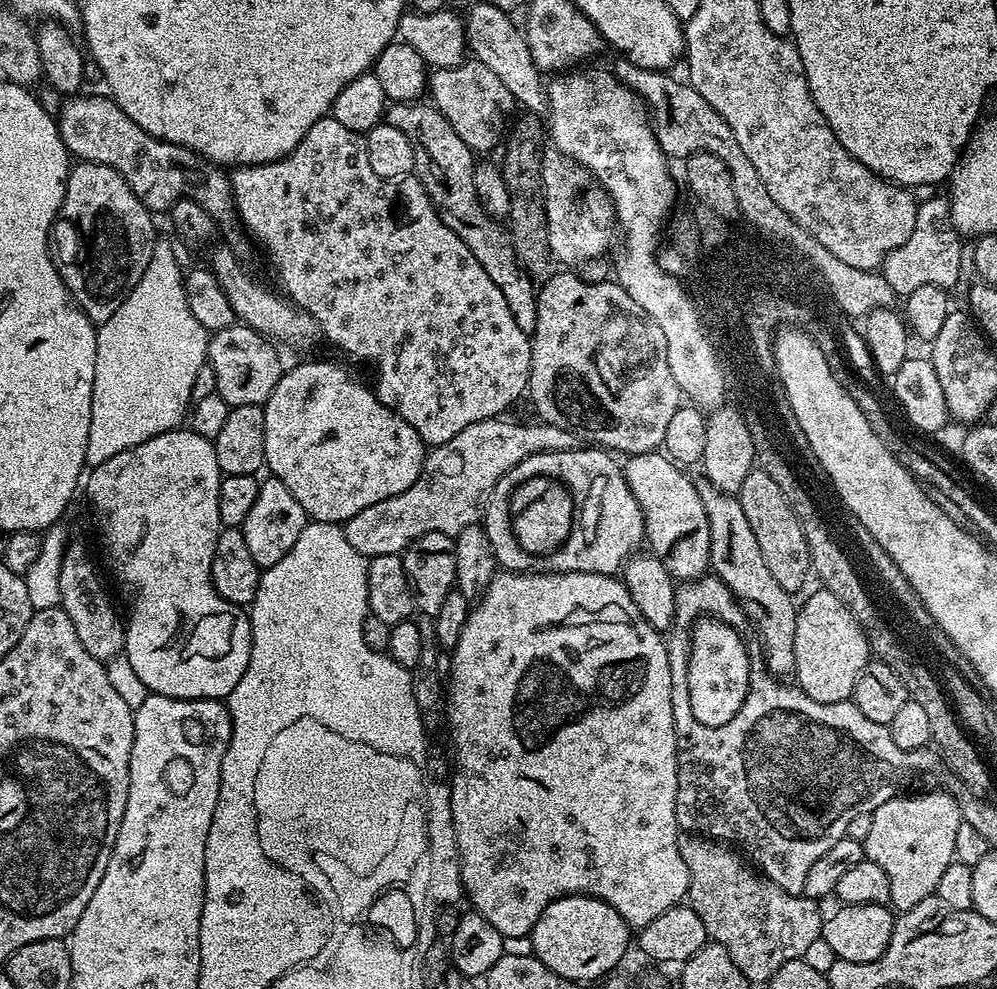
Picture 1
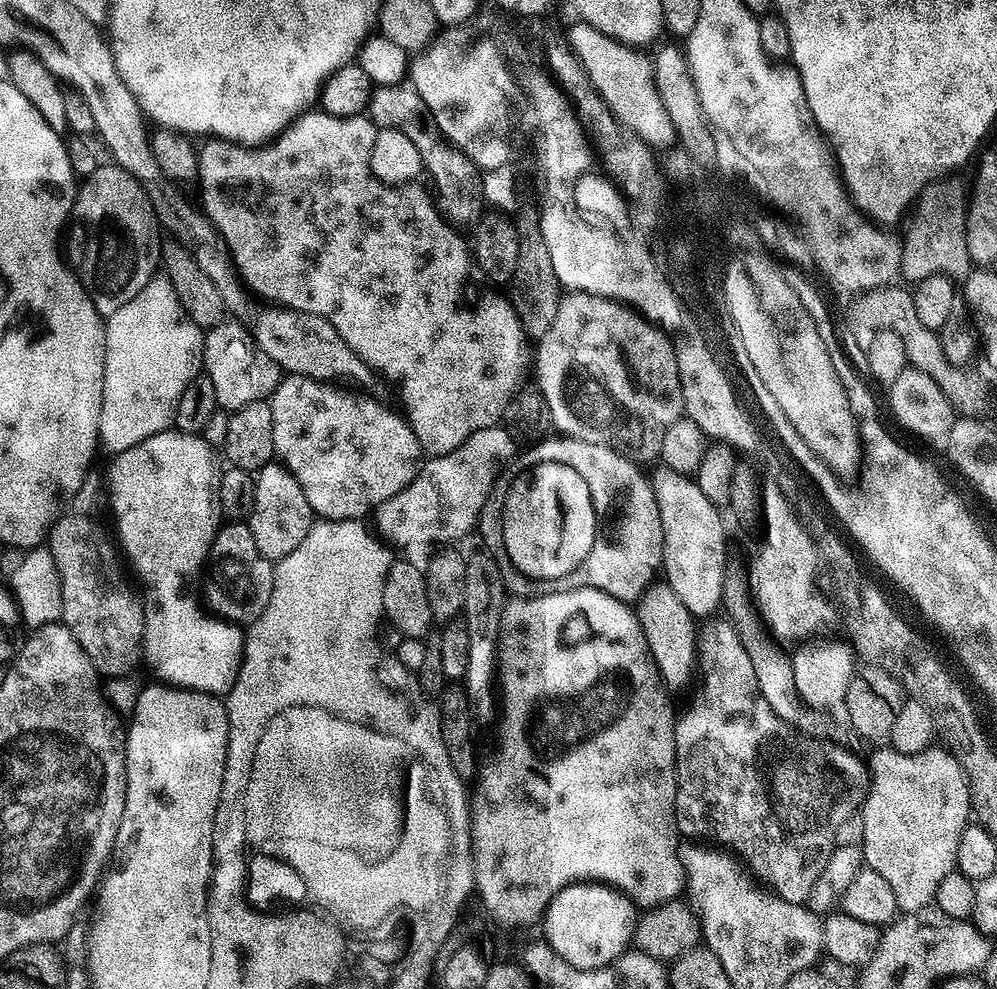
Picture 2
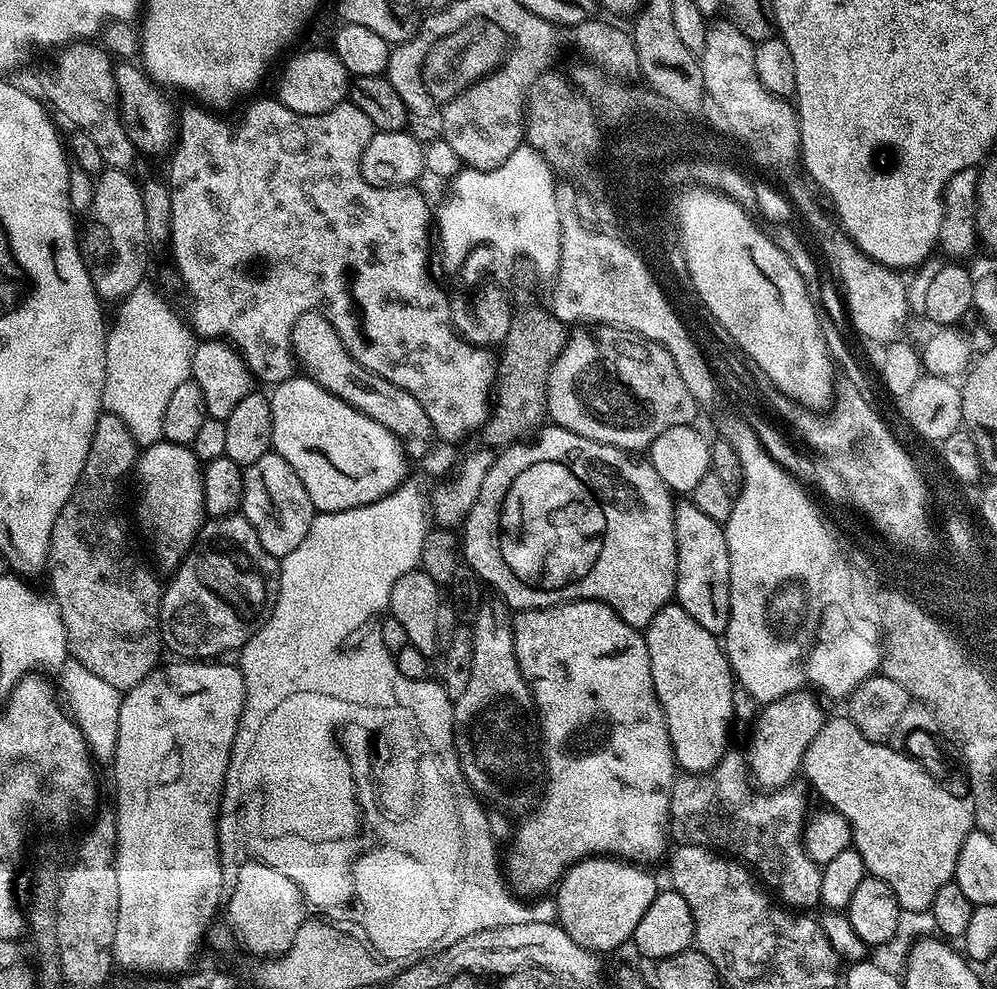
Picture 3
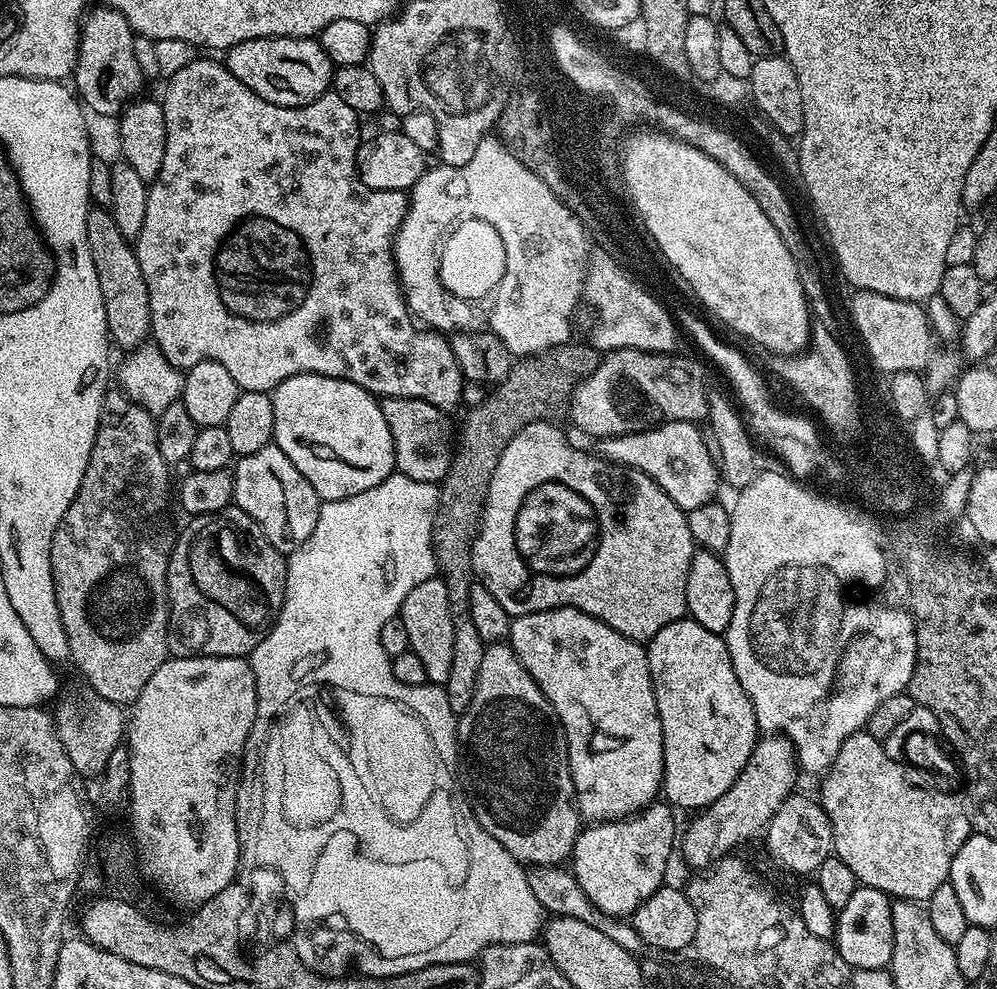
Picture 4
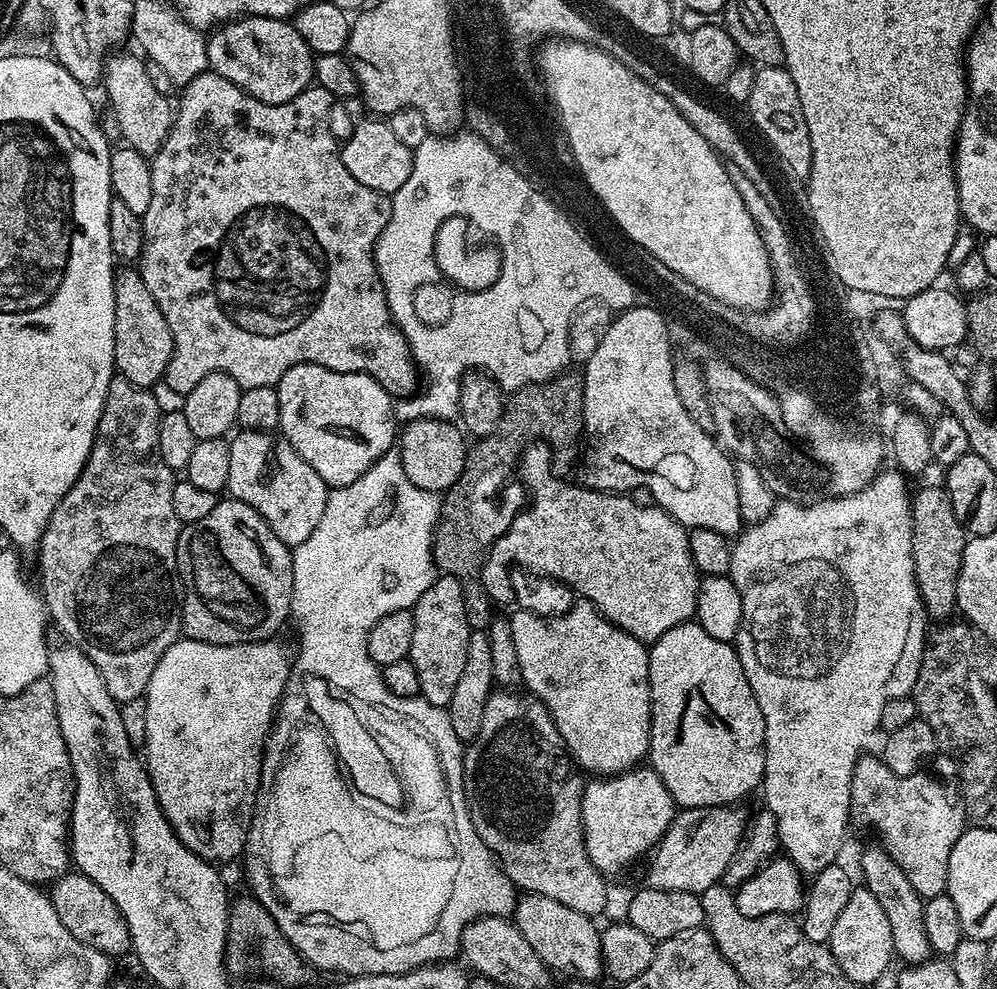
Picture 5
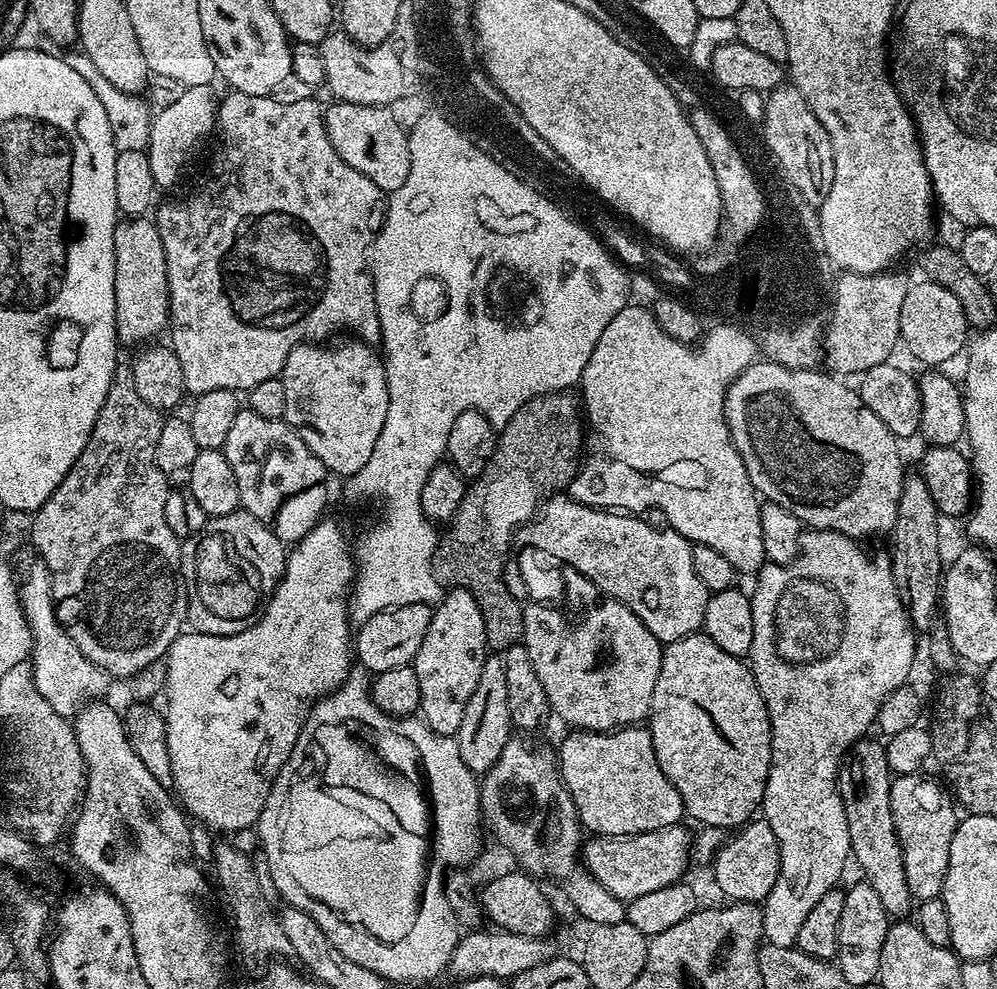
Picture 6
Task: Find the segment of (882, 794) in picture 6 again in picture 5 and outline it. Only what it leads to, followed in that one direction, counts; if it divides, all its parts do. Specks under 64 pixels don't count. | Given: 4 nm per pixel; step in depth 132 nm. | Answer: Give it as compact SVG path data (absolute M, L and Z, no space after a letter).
M873 842L860 856L860 872L864 875L863 887L874 894L874 898L882 905L886 918L890 921L890 938L894 938L893 953L904 959L905 965L921 964L929 959L932 947L926 942L926 925L922 923L922 910L924 909L924 897L910 886L910 878L902 874L902 866L890 858L890 854L879 843Z

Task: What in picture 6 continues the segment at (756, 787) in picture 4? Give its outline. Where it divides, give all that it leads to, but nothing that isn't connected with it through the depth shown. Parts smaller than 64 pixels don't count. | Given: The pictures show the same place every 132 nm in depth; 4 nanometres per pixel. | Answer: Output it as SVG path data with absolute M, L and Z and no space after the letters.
M683 823L671 824L665 828L655 828L649 832L639 832L633 836L597 836L585 843L582 848L582 863L595 880L614 898L630 901L642 894L650 894L653 890L662 890L662 886L679 884L685 879L684 871L690 868L692 858L693 833L684 829Z

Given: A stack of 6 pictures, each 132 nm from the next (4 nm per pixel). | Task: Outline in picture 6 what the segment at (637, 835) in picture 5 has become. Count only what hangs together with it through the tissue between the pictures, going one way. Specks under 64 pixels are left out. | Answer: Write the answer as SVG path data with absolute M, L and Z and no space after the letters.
M629 726L611 732L572 730L567 734L558 751L560 776L580 811L581 825L587 831L589 828L589 833L633 836L681 823L684 803L670 778L662 774L662 766L658 766L647 727Z

